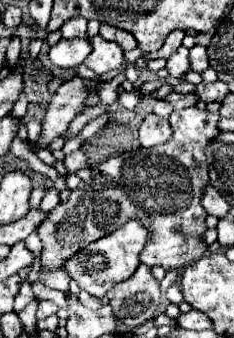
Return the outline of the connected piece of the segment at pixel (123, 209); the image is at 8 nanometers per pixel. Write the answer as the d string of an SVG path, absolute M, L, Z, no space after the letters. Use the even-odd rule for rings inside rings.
M188 107L188 109L176 109L170 115L170 125L174 129L174 135L170 141L158 147L150 149L134 149L118 157L110 157L104 163L96 165L92 169L92 177L88 181L80 181L80 185L70 193L66 203L58 203L48 217L38 227L38 235L42 239L42 253L40 253L40 269L42 271L56 271L62 269L62 265L74 257L80 249L90 245L92 241L110 235L118 227L122 227L126 221L136 219L148 229L148 241L142 251L142 263L146 265L162 265L168 269L182 269L184 265L190 265L192 261L198 261L206 255L208 245L202 241L202 235L206 233L206 211L202 207L202 195L208 187L208 163L204 157L204 145L212 141L218 133L218 113L208 113L206 109ZM172 161L176 165L182 165L186 169L172 169Z

